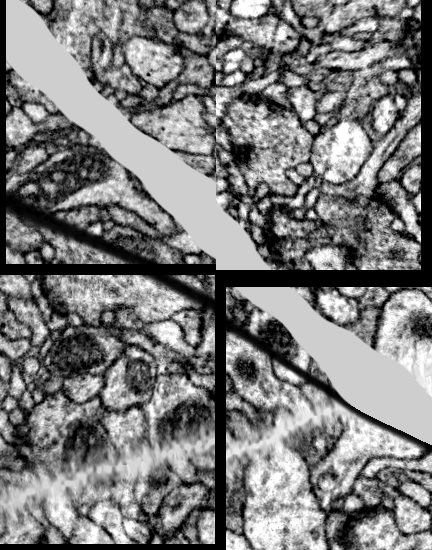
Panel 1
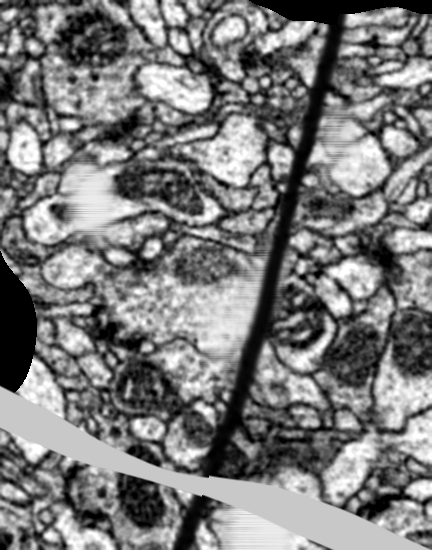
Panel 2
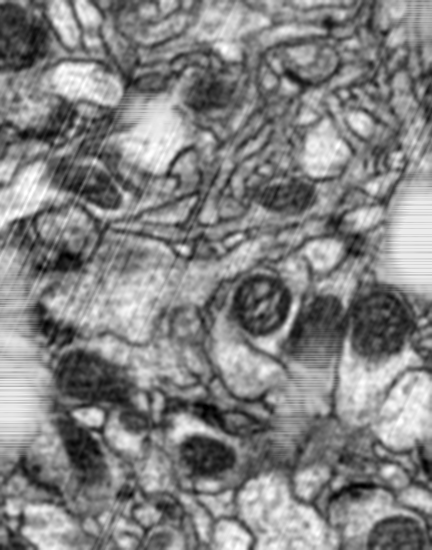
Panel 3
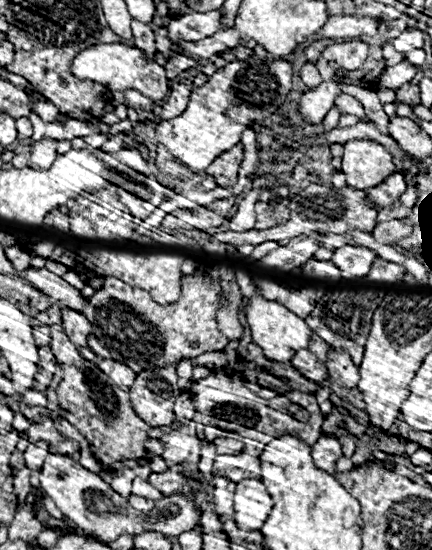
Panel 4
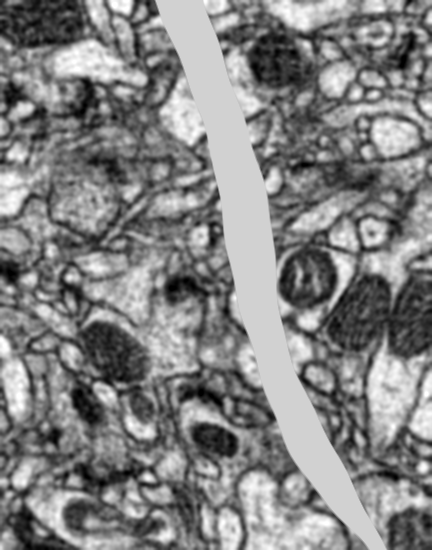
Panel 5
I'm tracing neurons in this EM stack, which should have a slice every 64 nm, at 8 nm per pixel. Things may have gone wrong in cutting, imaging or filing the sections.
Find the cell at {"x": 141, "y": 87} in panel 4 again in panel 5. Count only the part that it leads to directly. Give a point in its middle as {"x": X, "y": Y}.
{"x": 87, "y": 59}

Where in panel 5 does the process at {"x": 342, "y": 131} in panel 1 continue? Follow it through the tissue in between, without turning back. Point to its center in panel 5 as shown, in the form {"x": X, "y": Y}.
{"x": 395, "y": 138}

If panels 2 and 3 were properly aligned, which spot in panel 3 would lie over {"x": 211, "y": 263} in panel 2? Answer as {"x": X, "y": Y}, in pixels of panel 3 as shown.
{"x": 134, "y": 255}

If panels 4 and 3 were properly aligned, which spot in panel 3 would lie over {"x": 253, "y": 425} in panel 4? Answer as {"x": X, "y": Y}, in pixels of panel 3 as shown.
{"x": 229, "y": 464}

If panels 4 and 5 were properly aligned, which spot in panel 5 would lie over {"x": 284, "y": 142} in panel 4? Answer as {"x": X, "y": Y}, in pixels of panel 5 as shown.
{"x": 307, "y": 113}

